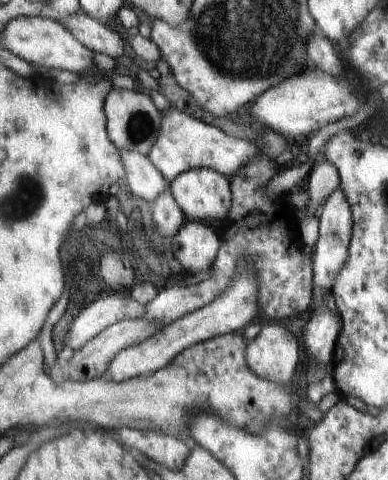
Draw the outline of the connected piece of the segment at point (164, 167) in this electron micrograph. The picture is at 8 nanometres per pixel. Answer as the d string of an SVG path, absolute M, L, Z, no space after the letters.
M152 89L148 94L150 98L154 98L153 102L158 102L158 110L162 118L161 130L157 134L158 146L154 146L154 150L150 149L147 157L168 183L176 180L182 173L200 167L218 171L227 177L236 177L256 156L262 156L260 150L256 152L258 144L250 144L248 139L226 134L219 127L184 114L177 107L172 106L165 95L157 90Z

